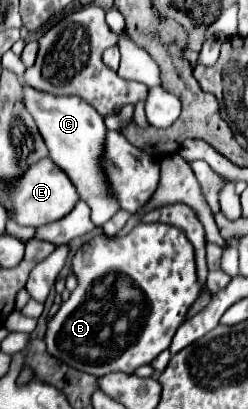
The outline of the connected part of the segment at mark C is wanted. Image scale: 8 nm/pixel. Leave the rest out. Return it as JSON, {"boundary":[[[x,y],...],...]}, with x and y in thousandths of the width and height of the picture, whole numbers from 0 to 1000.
{"boundary":[[[89,203],[89,252],[97,252],[97,267],[145,296],[145,311],[202,369],[202,389],[274,423],[323,482],[371,511],[371,545],[387,555],[411,555],[484,511],[468,491],[444,487],[452,477],[435,472],[435,447],[419,443],[419,423],[403,408],[411,350],[427,330],[419,291],[371,257],[355,257],[306,232],[202,232],[202,227],[129,218],[105,203]]]}

